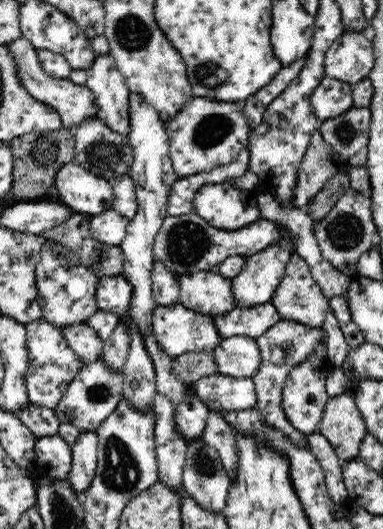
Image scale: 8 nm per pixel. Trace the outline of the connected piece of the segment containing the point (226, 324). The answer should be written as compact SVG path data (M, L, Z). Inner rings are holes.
M269 302L257 306L237 305L229 312L212 317L225 339L239 335L256 339L282 319Z

